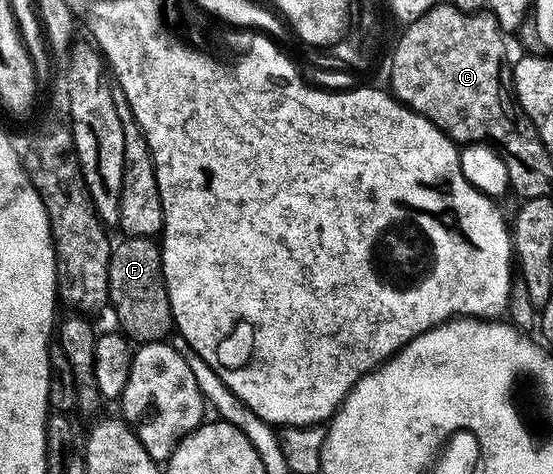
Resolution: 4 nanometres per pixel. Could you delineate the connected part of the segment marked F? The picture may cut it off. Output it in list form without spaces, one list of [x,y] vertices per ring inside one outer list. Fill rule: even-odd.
[[[129,236],[121,239],[123,242],[113,247],[110,252],[110,263],[108,264],[108,306],[114,309],[114,318],[118,321],[117,329],[127,339],[135,343],[160,342],[167,337],[166,333],[174,326],[172,308],[168,300],[168,288],[162,271],[162,251],[159,243],[154,238],[131,238]]]

